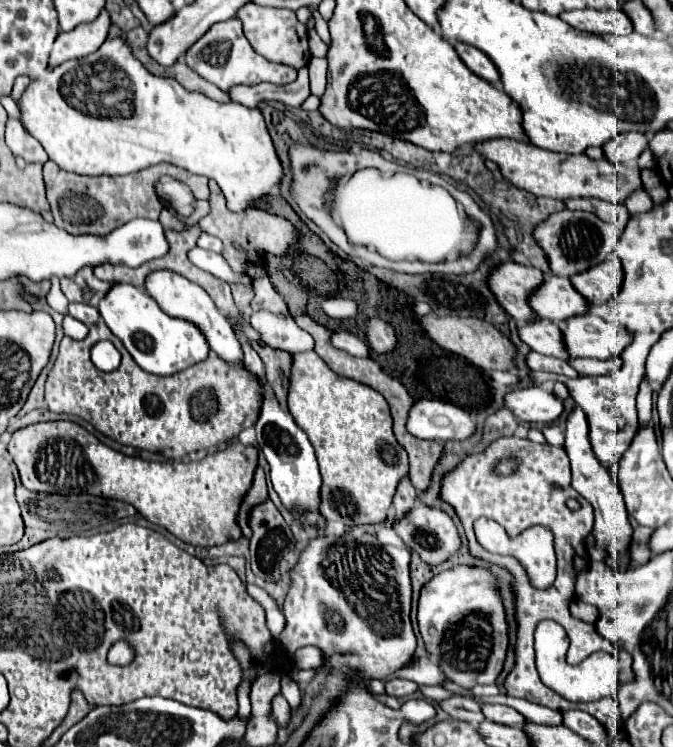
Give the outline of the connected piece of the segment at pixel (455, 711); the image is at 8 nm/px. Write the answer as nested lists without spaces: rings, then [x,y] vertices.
[[[452,696],[448,700],[442,700],[440,708],[444,712],[448,712],[454,720],[464,720],[472,726],[478,726],[484,720],[484,716],[480,712],[480,704],[470,698],[464,698],[464,696]]]

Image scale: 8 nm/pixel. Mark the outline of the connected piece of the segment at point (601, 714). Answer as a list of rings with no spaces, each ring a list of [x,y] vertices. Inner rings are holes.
[[[504,436],[504,438],[496,438],[496,440],[494,440],[494,442],[490,442],[490,444],[488,444],[488,446],[486,446],[486,448],[482,450],[482,452],[478,452],[478,454],[470,454],[470,456],[466,456],[466,458],[464,458],[462,462],[458,462],[458,464],[456,464],[456,468],[452,468],[450,472],[446,472],[446,474],[442,476],[442,480],[440,480],[440,498],[442,498],[444,502],[448,502],[448,504],[450,504],[450,506],[452,506],[454,510],[456,510],[456,516],[460,518],[460,522],[462,522],[462,526],[464,526],[464,532],[466,532],[466,538],[468,538],[468,542],[470,542],[470,554],[472,554],[474,558],[480,558],[480,560],[486,560],[486,562],[490,562],[490,564],[496,564],[496,566],[502,566],[502,568],[506,568],[506,570],[508,570],[508,572],[512,574],[512,592],[514,592],[514,608],[516,608],[516,612],[514,612],[514,618],[516,618],[516,648],[514,648],[514,656],[516,656],[516,662],[514,662],[514,668],[512,668],[512,672],[510,672],[510,674],[508,674],[508,678],[506,678],[506,692],[508,692],[510,696],[518,696],[518,698],[526,698],[526,700],[530,700],[530,702],[536,702],[536,704],[542,704],[542,706],[548,706],[548,708],[552,708],[552,710],[558,710],[558,712],[564,712],[564,710],[584,710],[584,712],[588,712],[588,714],[592,714],[594,718],[598,718],[598,722],[602,722],[602,724],[608,724],[608,726],[614,726],[614,724],[618,722],[618,700],[616,700],[616,694],[612,694],[612,696],[608,696],[608,698],[602,698],[602,700],[598,700],[598,702],[590,702],[590,704],[572,704],[572,702],[568,702],[568,700],[564,700],[562,696],[558,696],[558,694],[556,694],[554,690],[550,690],[548,686],[544,686],[544,684],[542,684],[542,680],[540,680],[540,676],[538,676],[538,670],[536,670],[536,664],[534,664],[534,630],[536,630],[536,626],[538,626],[538,622],[542,622],[542,620],[554,620],[554,622],[558,622],[558,624],[562,624],[562,626],[564,626],[564,630],[566,630],[566,634],[568,634],[568,638],[570,638],[570,648],[568,648],[568,654],[566,654],[566,662],[568,662],[568,664],[572,664],[572,666],[574,666],[574,664],[580,664],[580,662],[582,662],[584,658],[588,658],[588,656],[590,656],[592,652],[598,652],[598,650],[606,650],[606,652],[610,652],[610,654],[612,654],[612,656],[614,656],[614,658],[616,658],[616,660],[620,662],[620,682],[630,682],[630,678],[634,678],[634,672],[632,672],[632,656],[630,656],[630,654],[628,654],[626,650],[618,650],[618,648],[616,648],[616,646],[612,646],[612,644],[610,644],[608,640],[604,640],[602,636],[598,636],[598,634],[596,634],[596,628],[594,628],[594,624],[586,624],[586,622],[580,622],[580,620],[576,620],[576,618],[572,618],[572,616],[570,616],[570,612],[568,612],[568,604],[570,604],[570,600],[572,600],[572,596],[574,596],[574,578],[576,578],[576,568],[578,568],[578,566],[580,566],[580,570],[582,570],[582,568],[586,568],[586,558],[584,558],[584,550],[582,550],[582,548],[584,548],[584,546],[582,546],[582,540],[584,540],[584,538],[586,538],[586,536],[588,536],[588,534],[592,532],[592,526],[594,526],[594,508],[592,508],[592,506],[588,506],[588,500],[582,500],[582,498],[580,498],[580,494],[578,494],[576,490],[572,490],[572,486],[570,486],[570,460],[568,460],[568,454],[566,454],[566,450],[564,450],[564,448],[560,448],[560,446],[552,446],[552,444],[548,444],[548,442],[544,442],[544,444],[536,444],[536,442],[530,442],[528,438],[516,438],[516,436]],[[510,454],[512,454],[512,456],[516,454],[516,456],[520,458],[520,468],[518,468],[518,470],[516,470],[516,472],[514,472],[512,476],[506,476],[506,478],[504,478],[504,476],[496,476],[496,474],[494,474],[494,464],[498,462],[498,458],[504,458],[504,456],[510,456]],[[568,498],[576,498],[578,502],[582,500],[582,502],[580,502],[580,504],[582,504],[582,508],[580,508],[578,512],[572,512],[572,510],[568,510],[568,508],[566,508],[566,500],[568,500]],[[480,516],[486,516],[486,518],[492,518],[492,520],[496,520],[498,524],[502,524],[502,526],[504,526],[504,530],[506,530],[506,534],[508,534],[510,538],[516,538],[516,536],[518,536],[518,534],[520,534],[522,530],[526,530],[528,526],[534,526],[534,524],[544,524],[544,526],[548,526],[548,528],[550,528],[550,530],[552,530],[554,534],[554,545],[555,545],[556,558],[557,558],[556,582],[554,582],[554,584],[552,584],[552,586],[550,586],[548,590],[536,590],[536,588],[532,588],[532,586],[530,586],[530,582],[528,582],[528,576],[526,576],[526,572],[524,572],[524,568],[522,568],[522,566],[520,566],[520,564],[518,564],[518,562],[516,562],[514,558],[510,558],[510,556],[498,556],[498,554],[490,554],[490,552],[486,552],[486,550],[484,550],[484,548],[482,548],[482,546],[480,546],[480,544],[476,542],[476,538],[474,538],[474,530],[472,530],[472,524],[474,524],[474,520],[476,520],[476,518],[480,518]]]

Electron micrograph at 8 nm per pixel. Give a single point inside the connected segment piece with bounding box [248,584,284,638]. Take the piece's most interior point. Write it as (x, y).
(275, 618)

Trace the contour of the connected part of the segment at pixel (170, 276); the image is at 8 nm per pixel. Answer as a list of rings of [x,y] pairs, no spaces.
[[[158,270],[148,274],[146,278],[146,292],[158,302],[158,306],[166,312],[172,314],[172,318],[184,318],[186,322],[192,322],[206,338],[210,350],[224,360],[226,364],[242,364],[244,362],[244,354],[242,354],[242,346],[240,340],[236,338],[230,322],[226,320],[226,316],[214,306],[214,302],[210,300],[210,296],[206,294],[204,288],[200,288],[198,284],[192,284],[190,280],[186,280],[180,274],[168,272],[168,270]]]

